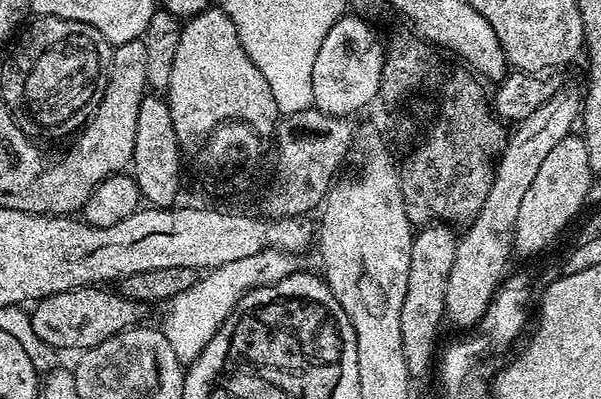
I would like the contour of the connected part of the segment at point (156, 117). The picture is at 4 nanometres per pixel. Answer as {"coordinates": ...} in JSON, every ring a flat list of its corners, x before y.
{"coordinates":[[145,94,138,108,138,134,134,134,134,154,130,175,136,181,141,197,153,208,171,208,180,196,180,152,182,142,176,137,174,118,170,116,167,99,160,94]]}

